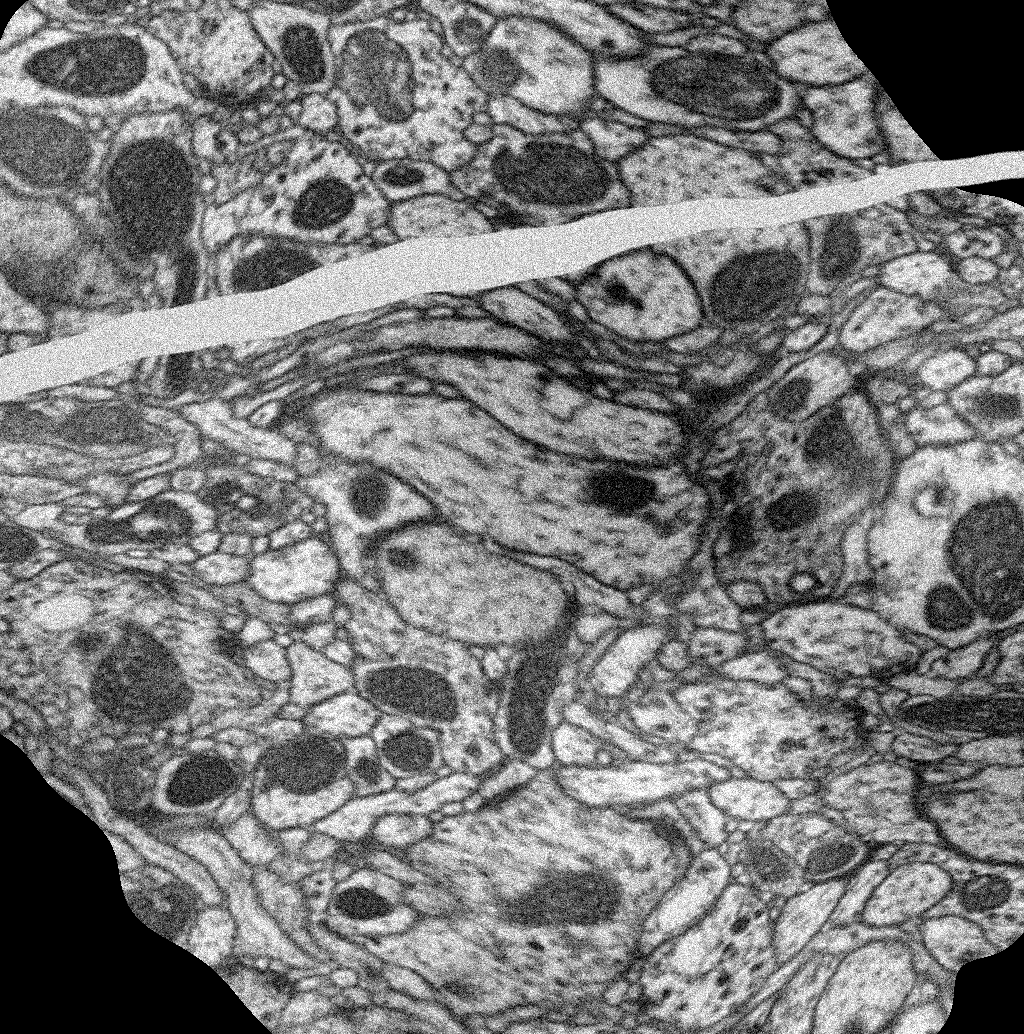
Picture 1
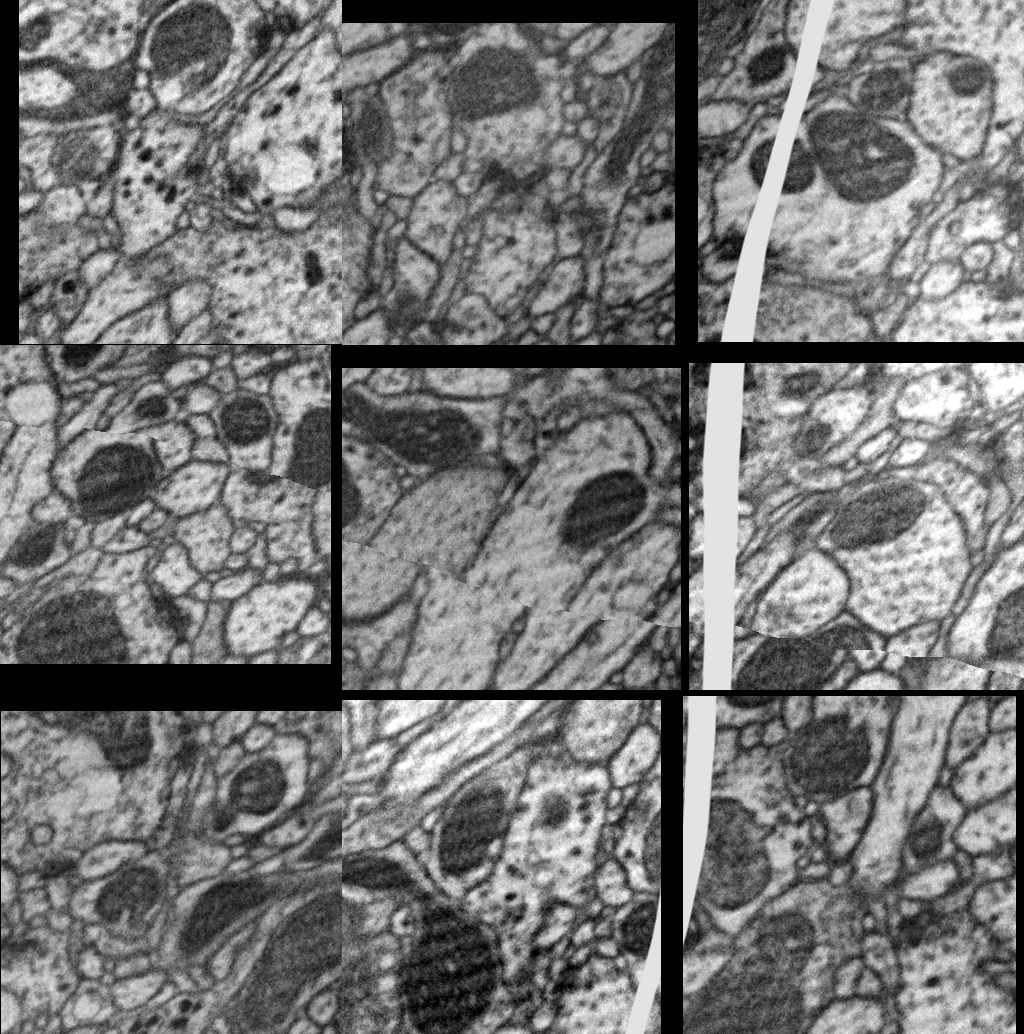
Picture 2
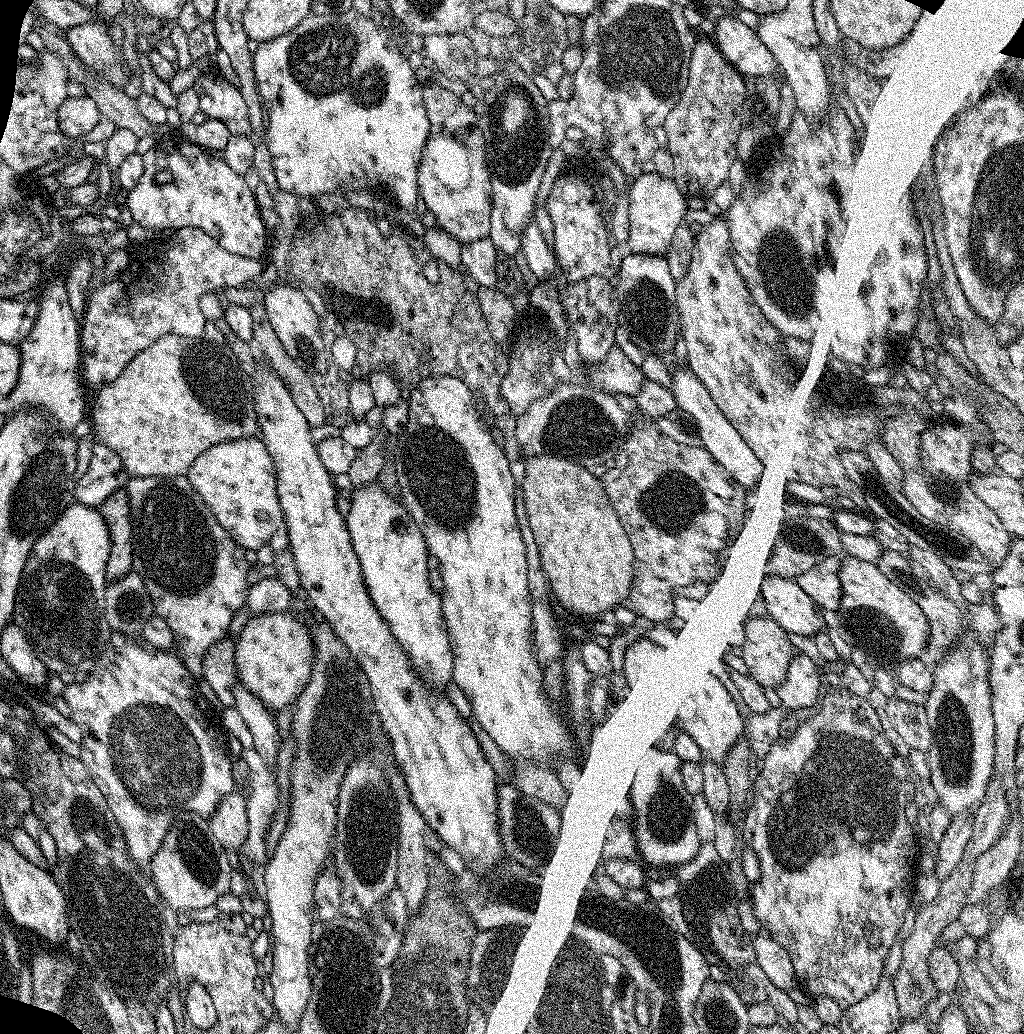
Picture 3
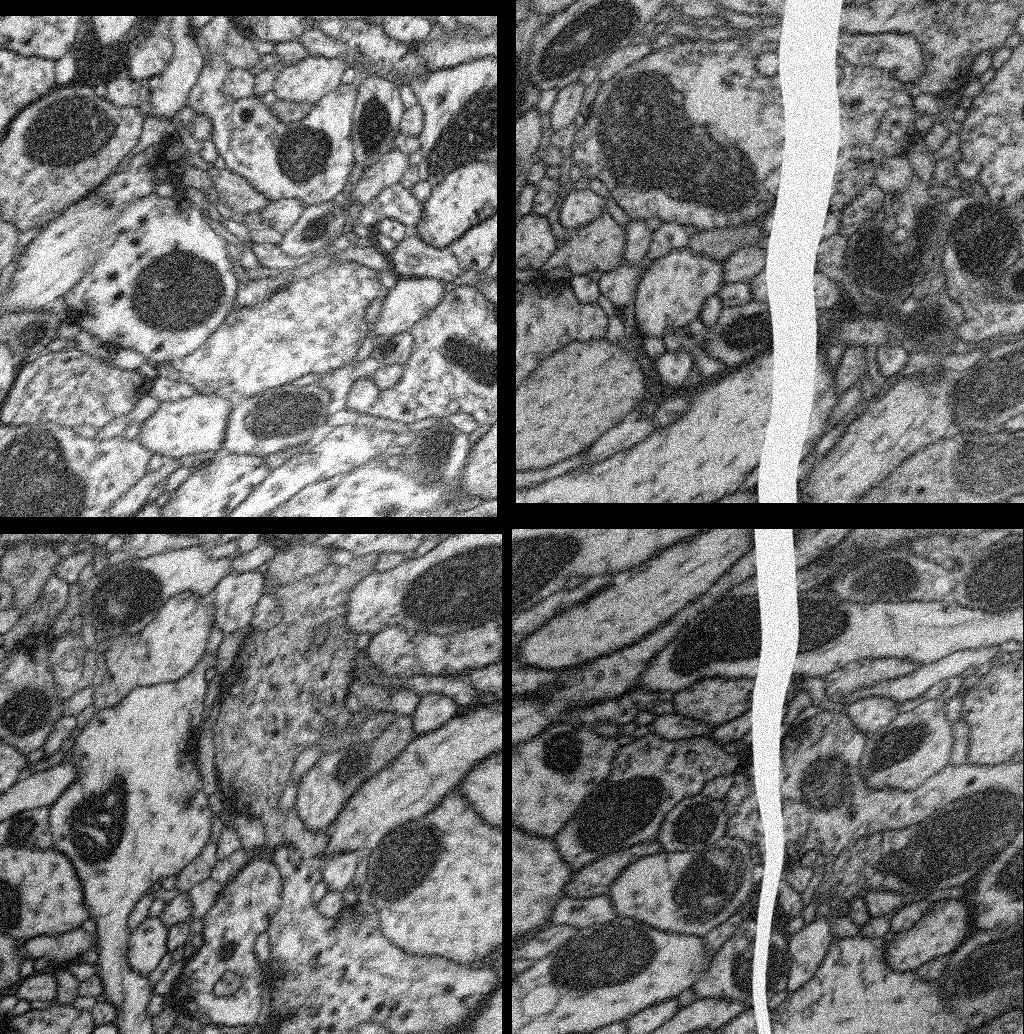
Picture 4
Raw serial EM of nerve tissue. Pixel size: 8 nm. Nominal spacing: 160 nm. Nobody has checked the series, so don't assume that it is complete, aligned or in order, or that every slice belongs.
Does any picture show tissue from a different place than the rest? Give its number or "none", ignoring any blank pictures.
none

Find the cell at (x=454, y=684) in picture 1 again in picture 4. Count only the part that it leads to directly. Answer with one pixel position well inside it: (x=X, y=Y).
(x=473, y=357)

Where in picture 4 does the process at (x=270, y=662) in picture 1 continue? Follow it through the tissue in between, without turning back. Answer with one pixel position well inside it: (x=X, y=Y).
(x=580, y=207)

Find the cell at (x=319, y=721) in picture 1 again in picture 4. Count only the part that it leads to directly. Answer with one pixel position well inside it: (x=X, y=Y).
(x=534, y=238)

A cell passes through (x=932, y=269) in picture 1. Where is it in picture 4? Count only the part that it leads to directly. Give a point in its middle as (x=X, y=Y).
(x=230, y=931)

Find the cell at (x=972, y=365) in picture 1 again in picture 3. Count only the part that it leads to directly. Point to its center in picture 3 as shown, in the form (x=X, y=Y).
(x=240, y=154)

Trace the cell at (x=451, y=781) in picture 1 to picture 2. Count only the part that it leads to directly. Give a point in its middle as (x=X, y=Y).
(x=152, y=404)

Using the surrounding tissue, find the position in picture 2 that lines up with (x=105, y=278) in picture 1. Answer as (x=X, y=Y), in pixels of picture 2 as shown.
(x=376, y=981)

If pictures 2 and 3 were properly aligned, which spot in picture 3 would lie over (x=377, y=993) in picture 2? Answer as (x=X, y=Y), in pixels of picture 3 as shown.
(x=401, y=1022)

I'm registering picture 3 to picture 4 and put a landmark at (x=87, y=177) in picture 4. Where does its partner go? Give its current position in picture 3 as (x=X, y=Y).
(x=953, y=231)

